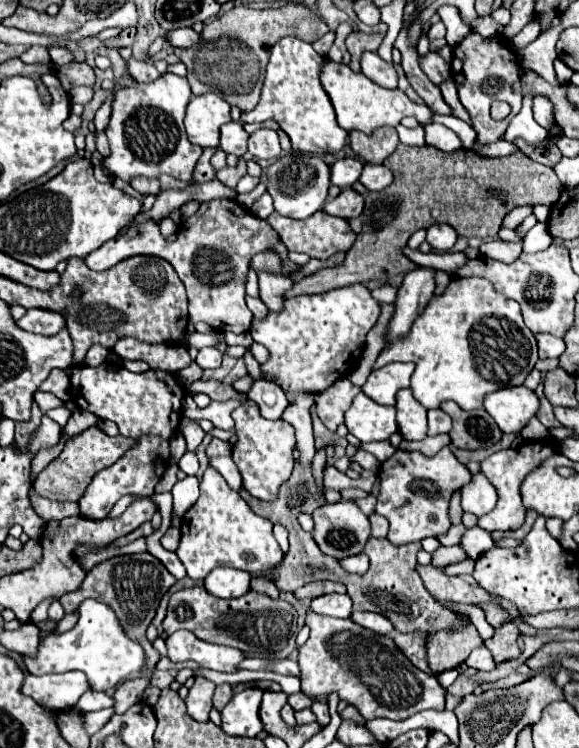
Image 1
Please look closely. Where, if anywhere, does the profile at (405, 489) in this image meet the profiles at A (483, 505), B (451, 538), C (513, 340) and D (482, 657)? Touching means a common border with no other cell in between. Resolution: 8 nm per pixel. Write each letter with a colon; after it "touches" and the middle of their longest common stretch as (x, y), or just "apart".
A: touches (467, 483)
B: touches (444, 532)
C: apart
D: apart

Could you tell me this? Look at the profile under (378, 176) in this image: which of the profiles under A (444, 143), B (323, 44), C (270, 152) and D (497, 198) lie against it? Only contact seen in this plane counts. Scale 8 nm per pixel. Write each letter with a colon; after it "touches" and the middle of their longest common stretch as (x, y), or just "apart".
A: apart
B: apart
C: apart
D: touches (389, 183)

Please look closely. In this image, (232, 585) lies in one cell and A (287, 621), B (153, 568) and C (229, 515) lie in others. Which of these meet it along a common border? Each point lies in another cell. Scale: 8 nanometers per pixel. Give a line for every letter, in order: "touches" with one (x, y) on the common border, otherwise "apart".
A: touches (222, 598)
B: apart
C: touches (228, 566)

